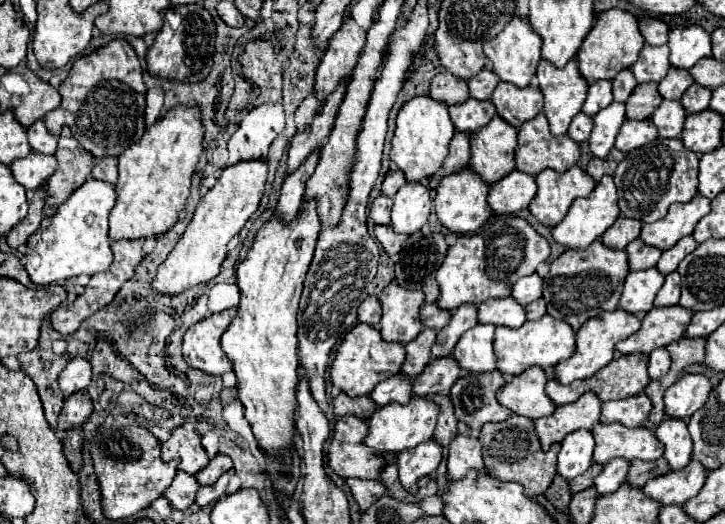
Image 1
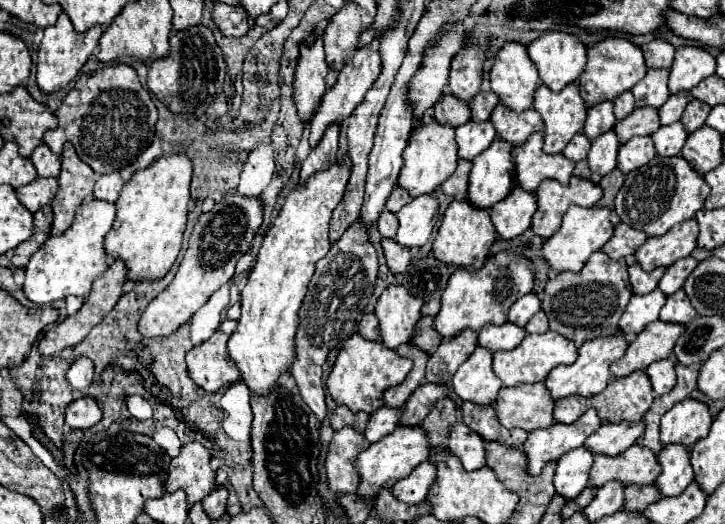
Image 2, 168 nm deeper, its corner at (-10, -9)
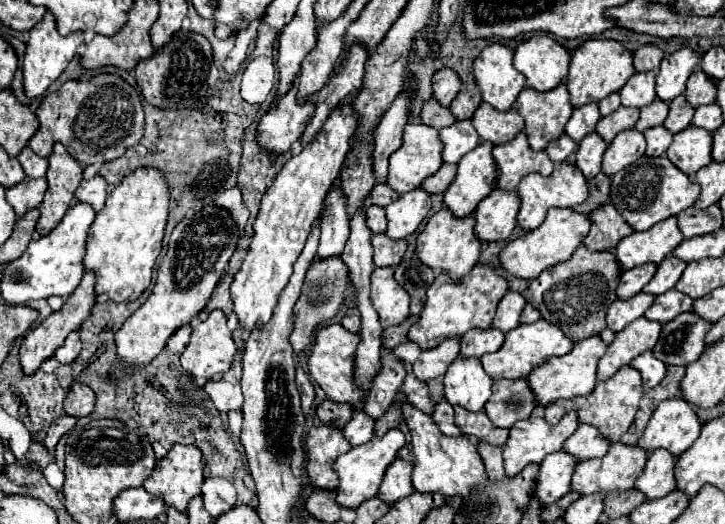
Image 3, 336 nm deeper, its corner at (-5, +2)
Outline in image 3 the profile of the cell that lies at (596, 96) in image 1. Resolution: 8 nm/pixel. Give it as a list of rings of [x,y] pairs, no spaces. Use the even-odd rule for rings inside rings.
[[[595,102],[575,108],[571,120],[565,126],[565,134],[569,134],[573,140],[583,140],[583,136],[587,136],[589,132],[595,130],[597,122],[599,122],[601,114],[599,114],[599,106]]]

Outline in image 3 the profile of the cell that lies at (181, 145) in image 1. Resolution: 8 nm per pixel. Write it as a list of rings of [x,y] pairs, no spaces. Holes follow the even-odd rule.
[[[137,168],[121,184],[117,184],[107,202],[105,208],[97,212],[95,222],[89,228],[89,240],[87,240],[87,256],[85,256],[85,270],[95,270],[97,274],[97,294],[107,292],[109,300],[113,302],[131,302],[139,294],[147,290],[153,276],[153,266],[157,256],[163,248],[163,236],[169,216],[169,202],[171,202],[171,188],[167,184],[167,178],[159,168]]]

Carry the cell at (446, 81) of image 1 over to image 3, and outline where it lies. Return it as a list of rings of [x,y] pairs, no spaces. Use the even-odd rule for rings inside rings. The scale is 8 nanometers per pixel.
[[[433,96],[423,102],[423,110],[421,110],[421,120],[423,124],[427,126],[433,126],[437,130],[445,128],[445,126],[451,126],[457,122],[457,118],[451,114],[449,108],[445,108],[443,104],[439,104],[439,100],[435,100]]]

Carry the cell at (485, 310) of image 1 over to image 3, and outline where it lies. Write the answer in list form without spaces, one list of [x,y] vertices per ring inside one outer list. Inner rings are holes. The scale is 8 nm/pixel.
[[[473,328],[461,336],[461,354],[463,356],[483,356],[485,352],[495,352],[501,348],[505,334],[499,328]]]

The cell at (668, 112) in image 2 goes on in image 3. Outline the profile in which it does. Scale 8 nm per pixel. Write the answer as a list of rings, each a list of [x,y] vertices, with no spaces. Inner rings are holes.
[[[653,100],[653,104],[649,104],[647,108],[641,110],[641,116],[639,116],[639,122],[637,122],[637,128],[635,130],[647,130],[647,128],[653,128],[653,126],[659,126],[665,122],[667,118],[667,112],[669,112],[669,102],[663,102],[663,100]]]

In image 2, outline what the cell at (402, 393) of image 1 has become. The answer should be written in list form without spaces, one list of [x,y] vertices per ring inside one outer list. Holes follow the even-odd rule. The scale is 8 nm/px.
[[[380,407],[378,411],[374,411],[370,415],[368,427],[364,431],[364,437],[368,443],[376,443],[380,441],[384,435],[392,433],[398,427],[398,419],[400,419],[400,409],[390,409],[390,407]]]

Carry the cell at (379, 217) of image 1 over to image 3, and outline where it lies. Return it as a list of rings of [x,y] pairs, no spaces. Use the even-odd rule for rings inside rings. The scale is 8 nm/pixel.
[[[371,204],[371,206],[367,208],[367,224],[369,224],[369,228],[373,230],[373,234],[385,232],[385,228],[387,228],[387,218],[385,218],[385,208],[379,208],[379,206]]]

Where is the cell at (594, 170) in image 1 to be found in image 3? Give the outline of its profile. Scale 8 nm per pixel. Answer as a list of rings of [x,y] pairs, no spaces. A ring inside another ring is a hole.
[[[599,172],[591,182],[589,182],[589,198],[581,204],[577,204],[575,208],[583,214],[591,214],[593,210],[597,210],[599,206],[609,202],[609,176],[605,172]]]

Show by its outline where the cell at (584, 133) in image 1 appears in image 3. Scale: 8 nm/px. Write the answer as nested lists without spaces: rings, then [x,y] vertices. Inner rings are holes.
[[[563,134],[557,140],[553,140],[545,150],[547,150],[547,154],[551,156],[553,162],[563,162],[569,154],[573,154],[577,150],[577,146],[579,146],[579,142],[571,140],[571,136]]]

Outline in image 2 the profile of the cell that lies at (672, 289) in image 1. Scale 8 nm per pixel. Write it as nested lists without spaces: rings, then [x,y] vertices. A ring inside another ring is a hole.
[[[684,289],[676,291],[674,295],[670,295],[666,299],[664,309],[660,311],[660,319],[664,323],[678,323],[678,325],[686,325],[696,317],[696,309],[692,307],[690,299],[686,297]]]

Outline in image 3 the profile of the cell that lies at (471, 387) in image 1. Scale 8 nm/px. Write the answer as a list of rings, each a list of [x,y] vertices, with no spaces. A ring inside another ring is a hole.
[[[455,406],[455,424],[459,424],[463,434],[473,434],[479,440],[485,440],[495,446],[503,446],[509,438],[509,430],[497,428],[483,410],[471,412],[471,410]]]

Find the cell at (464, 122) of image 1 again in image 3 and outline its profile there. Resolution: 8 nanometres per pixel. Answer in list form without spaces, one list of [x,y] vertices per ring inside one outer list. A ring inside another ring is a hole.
[[[459,120],[439,130],[439,136],[445,144],[443,162],[451,162],[451,164],[457,164],[469,150],[473,150],[481,142],[471,120]]]

